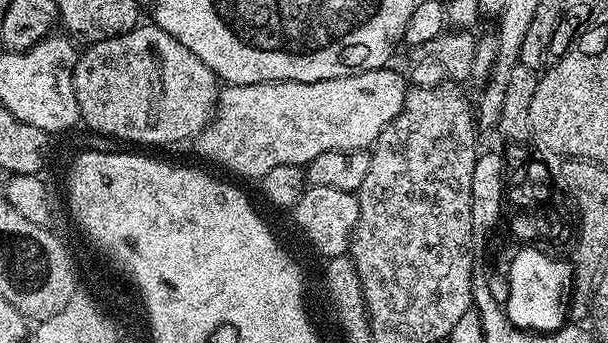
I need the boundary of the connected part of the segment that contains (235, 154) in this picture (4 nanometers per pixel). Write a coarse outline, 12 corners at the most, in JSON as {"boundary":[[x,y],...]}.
{"boundary":[[392,66],[230,84],[195,136],[236,176],[371,149],[409,81]]}

